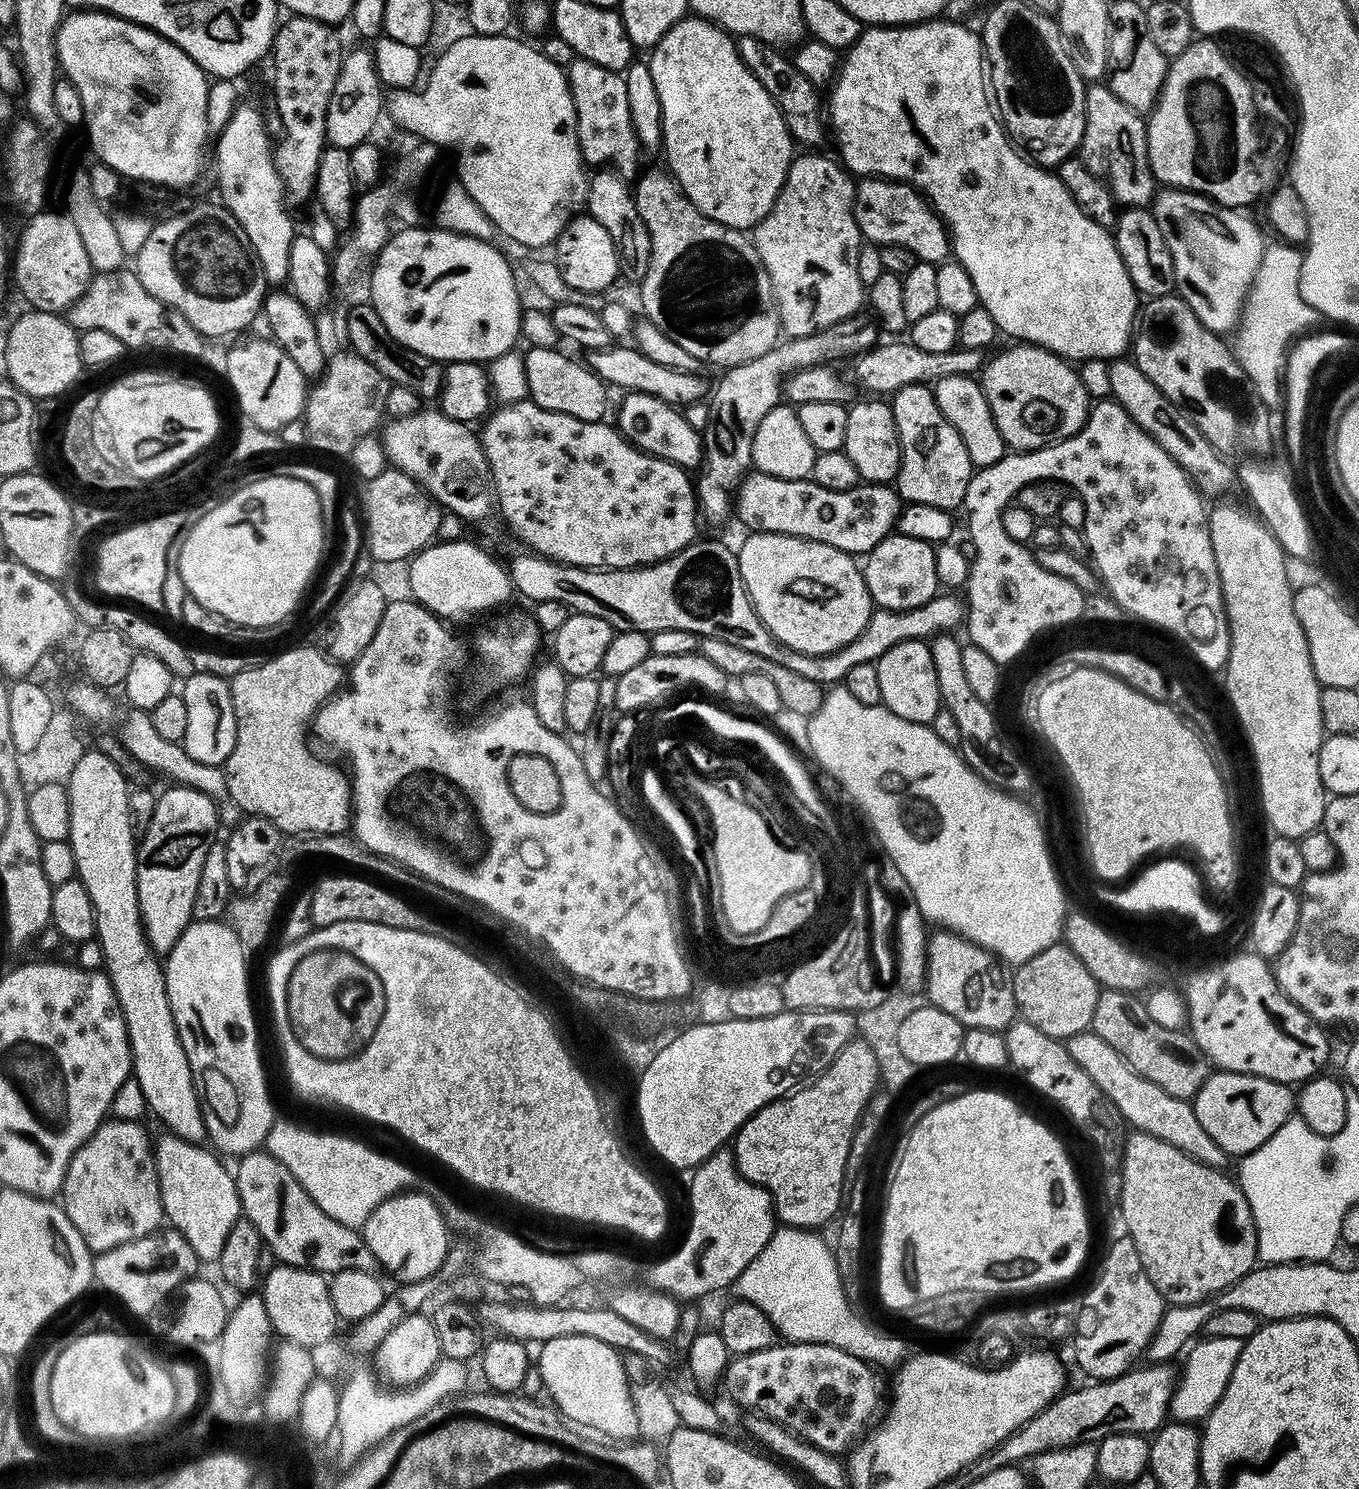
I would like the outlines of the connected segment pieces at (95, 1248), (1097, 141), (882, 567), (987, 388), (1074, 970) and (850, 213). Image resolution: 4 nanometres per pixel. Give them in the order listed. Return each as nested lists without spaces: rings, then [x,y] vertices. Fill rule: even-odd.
[[[105,1119],[70,1158],[62,1207],[94,1254],[155,1232],[165,1219],[154,1144],[144,1126],[135,1120]]]
[[[1104,82],[1093,83],[1085,91],[1084,117],[1086,126],[1080,143],[1079,159],[1098,178],[1102,178],[1106,186],[1110,186],[1114,198],[1121,206],[1143,208],[1151,205],[1158,196],[1158,181],[1148,157],[1145,117],[1126,106],[1126,102],[1118,102],[1117,96]]]
[[[899,534],[882,538],[862,560],[866,590],[873,605],[891,612],[905,612],[933,600],[940,588],[938,570],[934,567],[935,553],[935,547],[922,542],[922,538],[906,538]]]
[[[1012,342],[1009,345],[994,360],[989,359],[978,376],[984,387],[986,402],[990,402],[990,414],[994,414],[998,430],[1002,430],[1005,445],[1012,450],[1033,452],[1036,448],[1045,448],[1048,444],[1056,444],[1078,434],[1087,422],[1090,411],[1090,397],[1086,386],[1082,386],[1079,371],[1064,357],[1037,344]]]
[[[1051,944],[1042,950],[1042,954],[1034,954],[1034,958],[1019,965],[1012,972],[1012,985],[1017,1013],[1038,1026],[1042,1034],[1050,1034],[1050,1038],[1067,1042],[1074,1034],[1091,1029],[1094,1006],[1098,1006],[1102,988],[1090,970],[1082,966],[1078,954],[1074,954],[1074,950],[1070,950],[1067,944]]]
[[[820,154],[804,155],[808,156],[797,155],[793,159],[792,165],[788,167],[788,177],[784,180],[784,189],[781,190],[776,199],[776,205],[772,207],[770,214],[766,214],[766,218],[759,220],[756,223],[756,227],[751,229],[750,232],[750,239],[756,245],[758,254],[770,274],[770,282],[774,286],[776,304],[780,307],[781,329],[792,338],[797,336],[813,336],[815,332],[825,332],[826,329],[832,328],[835,324],[842,323],[843,320],[853,319],[859,313],[856,311],[859,310],[860,303],[863,302],[864,304],[866,300],[866,286],[858,278],[858,254],[860,253],[862,237],[860,235],[860,227],[856,221],[857,181],[854,179],[853,173],[849,172],[843,163],[837,162],[835,159],[832,161],[828,156],[816,156]]]

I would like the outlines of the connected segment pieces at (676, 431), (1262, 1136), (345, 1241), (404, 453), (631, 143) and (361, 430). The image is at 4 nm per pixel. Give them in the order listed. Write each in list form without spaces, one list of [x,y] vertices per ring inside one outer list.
[[[630,392],[623,398],[625,400],[616,412],[614,424],[634,447],[641,448],[652,456],[674,462],[685,470],[701,467],[704,455],[702,433],[694,430],[690,422],[686,422],[683,411],[677,405],[668,404],[662,398],[641,392]]]
[[[1213,1071],[1202,1082],[1198,1094],[1190,1101],[1198,1123],[1205,1128],[1206,1134],[1222,1146],[1229,1157],[1239,1158],[1258,1150],[1282,1125],[1293,1119],[1293,1089],[1261,1076],[1238,1074],[1237,1072]]]
[[[267,1150],[247,1152],[239,1157],[237,1168],[234,1168],[236,1189],[240,1199],[240,1211],[243,1219],[254,1222],[254,1230],[258,1230],[264,1246],[274,1250],[277,1261],[289,1264],[295,1268],[310,1268],[313,1272],[331,1274],[341,1270],[366,1270],[379,1273],[380,1263],[370,1254],[370,1246],[366,1246],[363,1235],[357,1229],[342,1226],[342,1222],[334,1222],[334,1218],[326,1215],[318,1205],[312,1201],[310,1194],[290,1174],[290,1170],[278,1158],[274,1158]]]
[[[421,410],[388,423],[383,425],[382,439],[391,467],[400,468],[414,478],[437,504],[447,511],[449,508],[468,524],[484,524],[492,515],[497,515],[498,501],[490,462],[479,435],[475,431],[472,433],[469,425],[439,410]]]
[[[579,58],[566,70],[566,75],[568,89],[574,98],[576,133],[585,165],[611,166],[625,178],[635,177],[641,171],[642,145],[634,130],[624,76],[614,70],[606,70],[606,66],[598,66],[598,62]]]
[[[345,350],[337,356],[329,355],[324,372],[309,387],[308,398],[304,402],[302,419],[307,443],[313,444],[320,452],[333,452],[336,456],[343,452],[344,455],[351,453],[354,442],[363,436],[373,435],[385,419],[384,407],[389,387],[388,380],[380,373],[378,366],[366,362],[366,358],[358,353]]]

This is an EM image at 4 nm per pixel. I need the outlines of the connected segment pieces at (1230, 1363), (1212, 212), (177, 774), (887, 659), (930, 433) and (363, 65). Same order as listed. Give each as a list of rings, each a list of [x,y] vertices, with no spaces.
[[[1209,1336],[1193,1343],[1183,1357],[1184,1369],[1181,1367],[1178,1372],[1176,1389],[1172,1395],[1171,1419],[1176,1422],[1200,1422],[1209,1416],[1218,1398],[1222,1398],[1243,1349],[1244,1341],[1238,1338]]]
[[[1165,187],[1159,193],[1158,203],[1154,208],[1156,217],[1158,218],[1158,226],[1162,226],[1162,238],[1166,238],[1166,246],[1170,246],[1170,254],[1174,258],[1174,270],[1176,271],[1176,283],[1178,285],[1179,295],[1184,297],[1184,301],[1192,307],[1194,314],[1198,314],[1198,318],[1207,326],[1211,332],[1217,334],[1231,333],[1233,329],[1241,323],[1242,313],[1244,311],[1244,302],[1248,298],[1249,292],[1252,290],[1252,283],[1258,274],[1258,266],[1264,257],[1266,247],[1266,239],[1260,233],[1260,228],[1248,216],[1243,216],[1243,211],[1237,210],[1235,207],[1227,204],[1218,204],[1208,196],[1201,196],[1199,192],[1187,192],[1184,188]]]
[[[132,710],[129,713],[124,720],[124,725],[120,728],[120,740],[124,743],[125,750],[138,763],[145,764],[146,767],[169,776],[172,779],[169,781],[186,788],[197,788],[199,792],[204,792],[212,797],[216,801],[217,808],[220,809],[221,821],[228,826],[235,825],[241,819],[242,813],[240,807],[230,798],[223,767],[194,762],[194,758],[190,758],[190,754],[186,754],[183,743],[169,742],[167,738],[161,738],[154,731],[154,725],[150,722],[147,712]]]
[[[922,640],[898,642],[898,646],[890,646],[875,665],[882,689],[880,703],[898,714],[898,718],[906,718],[906,722],[931,725],[934,714],[940,712],[942,705],[938,674],[934,674],[934,658],[930,658],[928,644]]]
[[[923,384],[899,388],[891,393],[890,403],[900,439],[900,472],[896,475],[894,487],[901,501],[959,509],[966,498],[966,486],[974,469],[970,454],[966,454],[966,446],[962,446],[962,438],[958,438],[958,430],[954,430],[954,426],[946,422],[942,410],[938,410],[932,388]]]
[[[356,48],[353,52],[345,51],[340,61],[340,73],[338,82],[334,82],[334,94],[330,94],[330,106],[326,114],[326,130],[328,131],[327,143],[334,148],[347,148],[349,150],[365,143],[376,124],[380,112],[382,116],[382,85],[380,75],[376,72],[376,58],[371,51],[364,48]]]

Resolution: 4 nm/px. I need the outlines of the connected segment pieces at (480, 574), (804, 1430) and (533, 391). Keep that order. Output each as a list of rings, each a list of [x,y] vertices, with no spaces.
[[[448,540],[445,544],[440,543],[433,542],[411,557],[409,566],[411,599],[424,608],[428,608],[445,622],[468,620],[471,616],[482,615],[483,612],[492,614],[507,605],[504,603],[514,596],[514,589],[512,577],[509,576],[508,569],[503,563],[499,564],[486,549],[479,548],[478,545],[471,544],[468,540]]]
[[[777,1342],[766,1350],[758,1350],[754,1354],[746,1354],[745,1356],[737,1356],[729,1359],[728,1369],[723,1374],[722,1385],[724,1384],[724,1392],[736,1404],[741,1404],[744,1408],[752,1408],[759,1415],[770,1418],[774,1422],[778,1422],[784,1428],[801,1436],[806,1442],[810,1442],[814,1446],[818,1446],[823,1452],[833,1454],[844,1454],[849,1451],[873,1427],[874,1421],[881,1415],[882,1409],[886,1404],[886,1380],[879,1376],[872,1364],[863,1361],[862,1358],[856,1358],[853,1354],[846,1354],[846,1351],[838,1349],[832,1345],[822,1344],[801,1344],[791,1342]]]
[[[529,347],[523,353],[526,366],[528,396],[538,406],[554,410],[558,414],[570,414],[579,420],[603,421],[608,412],[609,385],[592,373],[587,363],[571,360],[566,353],[556,348]]]

